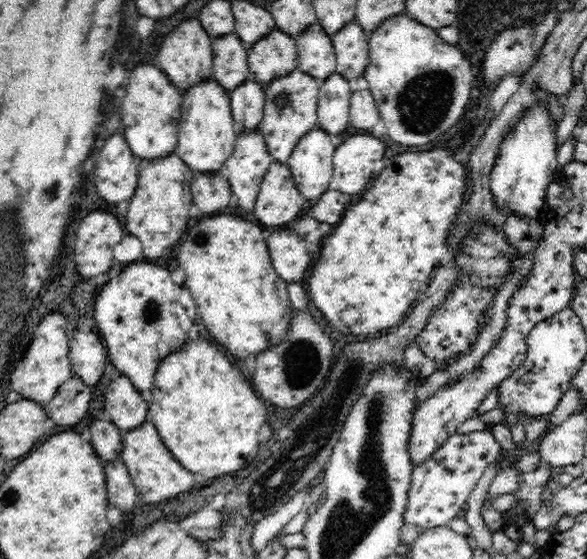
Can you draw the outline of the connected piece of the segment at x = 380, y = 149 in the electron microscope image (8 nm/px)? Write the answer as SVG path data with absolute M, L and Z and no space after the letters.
M356 134L343 140L333 152L333 176L329 188L356 194L380 170L378 162L384 160L386 144L383 138Z

